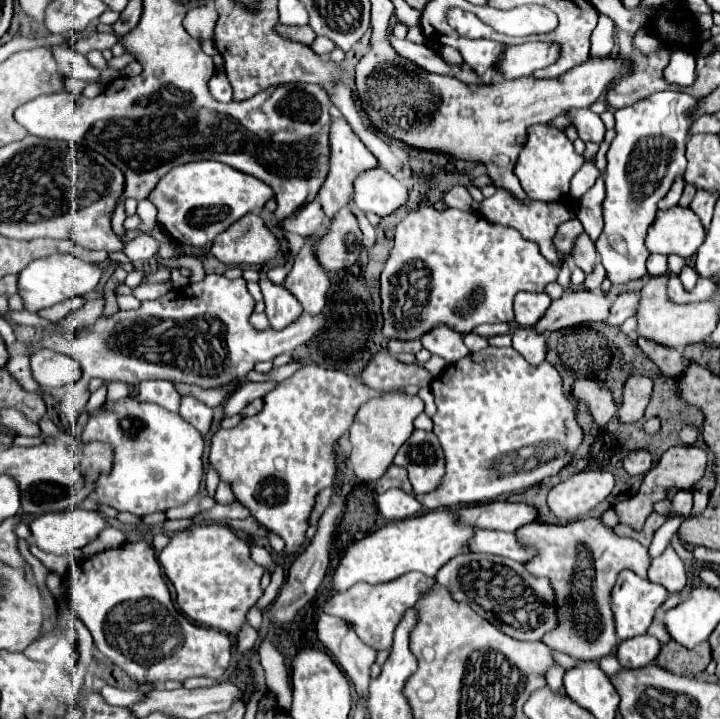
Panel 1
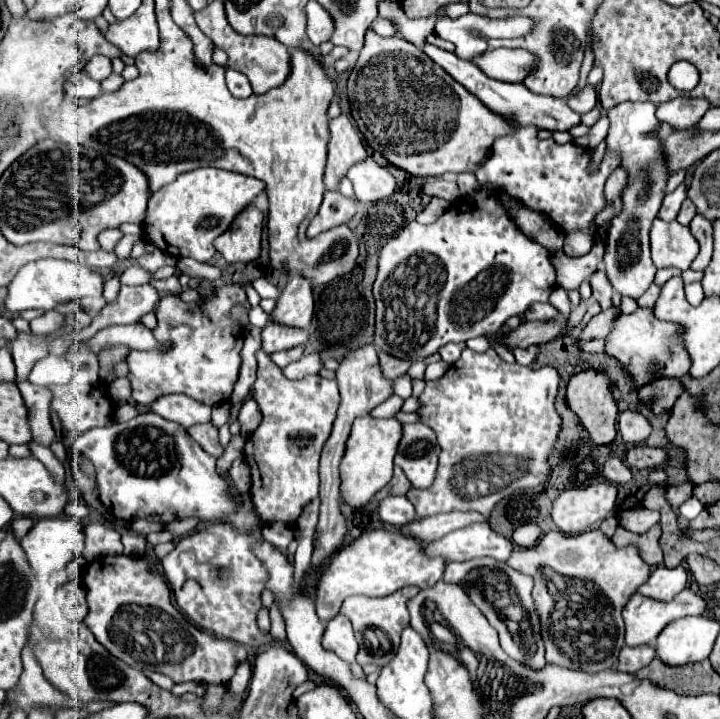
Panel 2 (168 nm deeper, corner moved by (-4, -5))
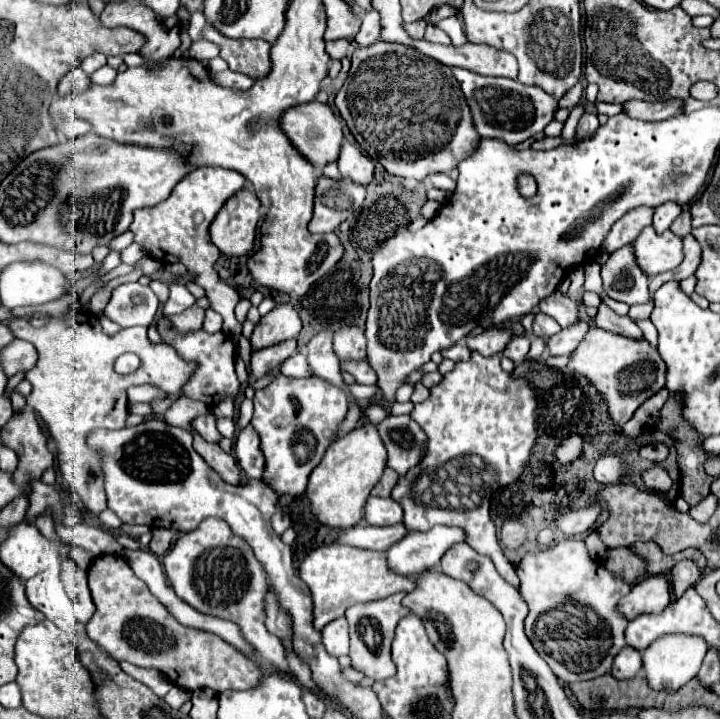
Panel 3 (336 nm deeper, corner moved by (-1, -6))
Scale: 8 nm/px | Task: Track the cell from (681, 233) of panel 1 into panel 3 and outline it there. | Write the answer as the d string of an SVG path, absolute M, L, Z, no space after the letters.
M644 227L642 233L632 241L632 249L638 267L648 277L672 271L682 261L682 239L674 237L670 231L658 235L652 227Z

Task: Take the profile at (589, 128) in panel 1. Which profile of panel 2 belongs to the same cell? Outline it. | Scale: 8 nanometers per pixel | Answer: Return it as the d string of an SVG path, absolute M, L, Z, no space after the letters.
M423 44L421 50L437 64L441 66L451 78L455 78L459 84L463 84L471 94L475 94L489 110L493 110L499 116L505 116L509 120L515 122L515 126L537 126L537 128L545 128L551 132L567 132L573 126L581 124L581 114L573 112L565 100L557 100L557 98L549 98L549 96L541 96L541 94L533 94L529 92L523 84L511 84L511 82L501 82L501 80L493 80L489 76L485 76L477 64L467 62L467 60L459 60L453 52L445 52L437 46L431 44Z

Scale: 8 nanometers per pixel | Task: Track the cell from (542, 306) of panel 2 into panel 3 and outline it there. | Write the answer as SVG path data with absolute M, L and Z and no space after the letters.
M544 313L536 315L536 319L534 319L534 335L536 337L542 337L542 339L544 337L552 337L558 331L562 331L562 327L552 317L548 317Z

